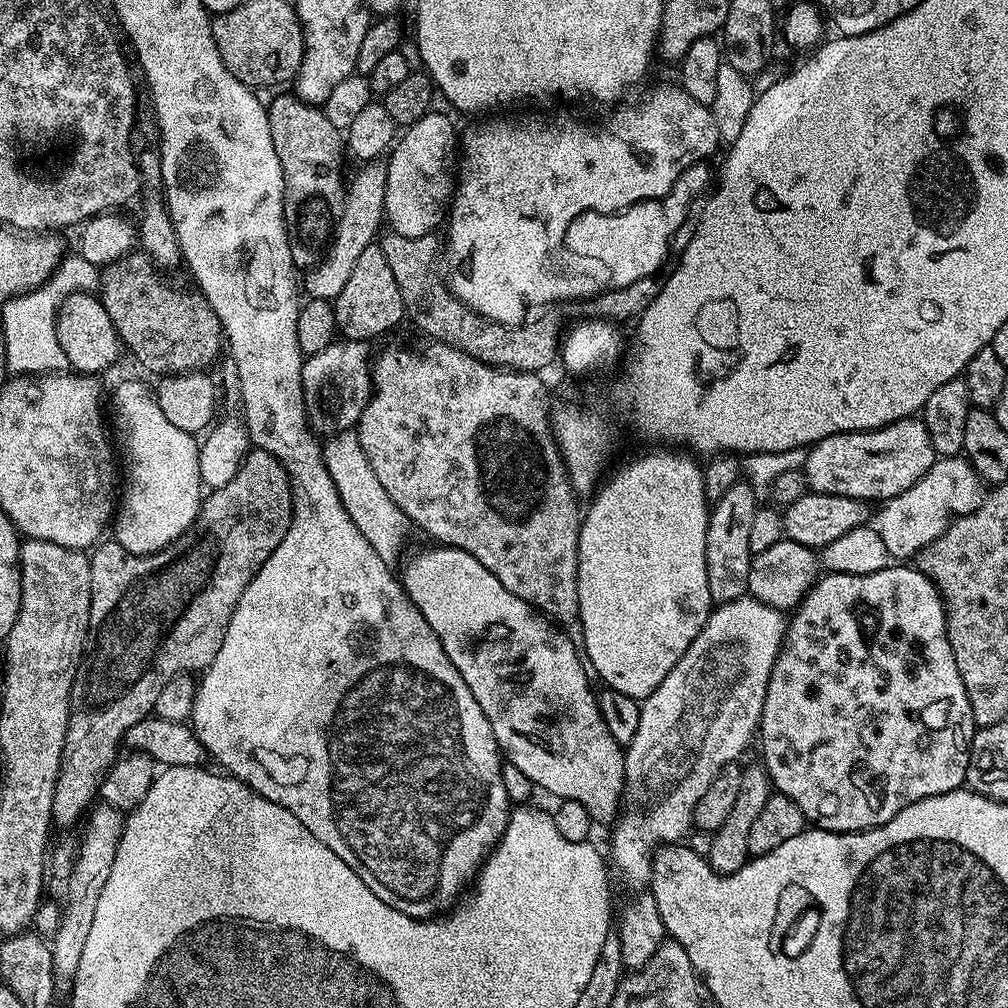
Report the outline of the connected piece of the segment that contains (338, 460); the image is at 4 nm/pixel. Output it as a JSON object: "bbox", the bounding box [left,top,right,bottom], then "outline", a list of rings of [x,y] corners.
{"bbox":[322,430,410,566],"outline":[[[341,430],[336,435],[327,437],[322,451],[326,470],[330,470],[330,478],[334,478],[338,498],[342,498],[346,514],[354,518],[354,526],[362,530],[362,538],[366,538],[366,542],[370,542],[370,546],[378,550],[378,558],[382,558],[382,562],[386,562],[389,566],[396,566],[396,563],[399,565],[400,555],[404,552],[404,543],[408,540],[410,521],[390,498],[390,494],[382,490],[382,482],[378,482],[374,470],[370,470],[366,450],[362,450],[360,445],[359,431]]]}

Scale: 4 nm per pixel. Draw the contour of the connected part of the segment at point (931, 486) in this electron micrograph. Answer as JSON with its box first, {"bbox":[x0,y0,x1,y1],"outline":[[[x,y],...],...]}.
{"bbox":[874,455,986,562],"outline":[[[963,455],[938,458],[910,490],[902,490],[902,494],[891,496],[879,505],[880,513],[877,516],[875,513],[874,527],[889,557],[896,562],[908,562],[927,544],[938,539],[957,516],[977,512],[985,495],[986,485],[967,458]]]}

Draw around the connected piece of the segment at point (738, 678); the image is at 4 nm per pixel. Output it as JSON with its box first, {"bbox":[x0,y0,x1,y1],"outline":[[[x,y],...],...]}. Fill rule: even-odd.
{"bbox":[611,594,788,888],"outline":[[[745,594],[732,600],[728,604],[722,604],[713,607],[708,613],[708,621],[706,626],[698,634],[698,638],[694,638],[694,642],[690,646],[690,650],[686,650],[684,657],[678,662],[678,666],[674,666],[674,670],[662,682],[662,686],[658,686],[658,690],[654,690],[640,704],[640,725],[638,726],[638,734],[634,734],[634,742],[627,745],[624,753],[624,799],[622,801],[622,815],[615,823],[616,829],[612,832],[612,860],[611,863],[620,867],[620,872],[633,884],[634,887],[640,888],[649,883],[652,878],[652,866],[654,863],[654,853],[661,846],[676,846],[681,843],[680,840],[688,831],[693,831],[694,821],[696,818],[696,807],[702,802],[702,796],[710,790],[710,786],[722,769],[728,764],[735,764],[741,758],[740,755],[748,748],[748,743],[755,741],[758,736],[760,727],[760,719],[762,718],[762,710],[766,702],[766,690],[768,683],[772,677],[772,671],[776,665],[776,659],[780,653],[780,647],[784,644],[784,633],[788,630],[788,620],[785,613],[778,608],[771,608],[763,599],[751,600],[751,595]]]}

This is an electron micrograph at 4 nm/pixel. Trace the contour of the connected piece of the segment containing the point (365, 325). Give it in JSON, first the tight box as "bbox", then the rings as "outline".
{"bbox":[334,243,406,342],"outline":[[[372,243],[362,250],[358,263],[350,273],[346,286],[342,286],[342,294],[334,301],[336,310],[336,330],[343,339],[372,342],[375,336],[388,332],[406,313],[402,294],[398,290],[398,282],[394,282],[394,273],[390,271],[390,262],[386,262],[386,254],[382,254],[379,243]]]}

